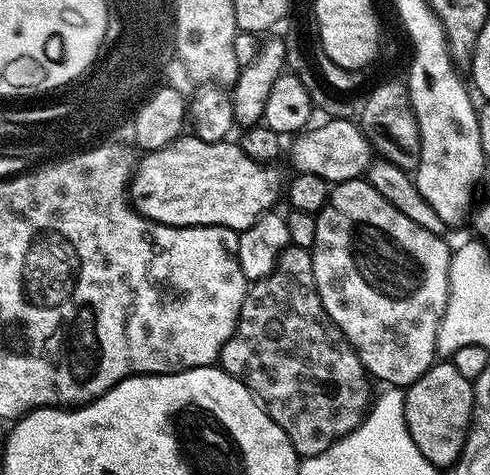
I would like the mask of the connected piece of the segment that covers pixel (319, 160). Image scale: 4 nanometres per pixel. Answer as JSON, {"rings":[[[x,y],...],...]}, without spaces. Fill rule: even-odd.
{"rings":[[[325,119],[325,124],[299,133],[292,144],[292,164],[296,172],[318,174],[335,186],[347,180],[359,180],[374,163],[374,149],[355,120]]]}

